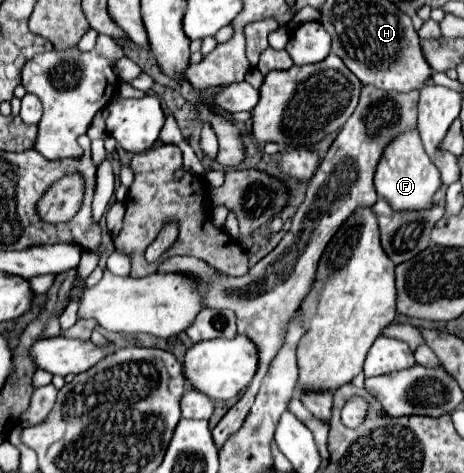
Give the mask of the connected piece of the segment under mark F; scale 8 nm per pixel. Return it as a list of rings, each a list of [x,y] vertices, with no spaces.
[[[417,128],[405,130],[397,134],[383,150],[381,160],[375,170],[375,190],[383,196],[395,210],[421,210],[431,206],[433,194],[439,190],[441,180],[437,166],[429,160],[427,152],[423,150],[421,138]]]

